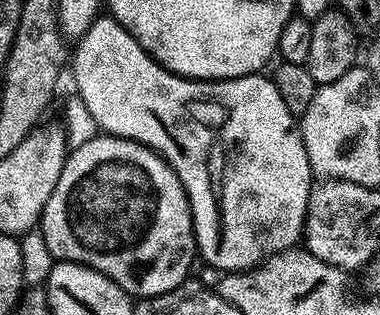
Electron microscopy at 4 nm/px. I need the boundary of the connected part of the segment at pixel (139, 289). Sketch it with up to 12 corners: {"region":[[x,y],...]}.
{"region":[[96,133],[40,216],[53,260],[132,297],[198,255],[159,151]]}

